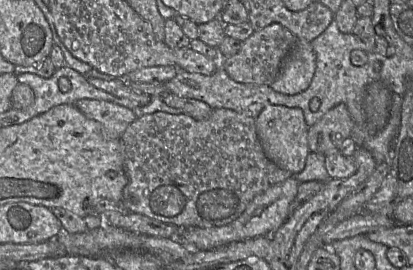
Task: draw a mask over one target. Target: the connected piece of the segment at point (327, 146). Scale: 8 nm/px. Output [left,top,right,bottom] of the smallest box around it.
[308,105,352,155]

